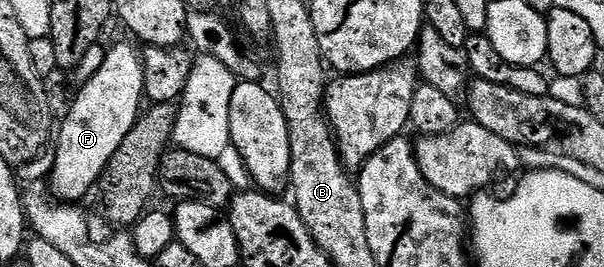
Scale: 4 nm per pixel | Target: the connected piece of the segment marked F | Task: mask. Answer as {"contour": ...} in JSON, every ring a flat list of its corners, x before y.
{"contour":[[118,42,114,47,110,46,106,51,104,64,100,64,100,72,96,72,92,80,81,83,79,90,82,91,75,96,66,119,63,122,61,119,54,146,54,166,48,171,49,193,59,203,81,203,83,201,81,198,93,186,95,189,101,183,102,173,108,168,108,160,112,160,116,148,120,148,120,143,124,141,124,136,128,136,128,132,132,132,132,128,138,123,138,115,144,106,144,68,139,47,134,46,129,46,126,42]]}

